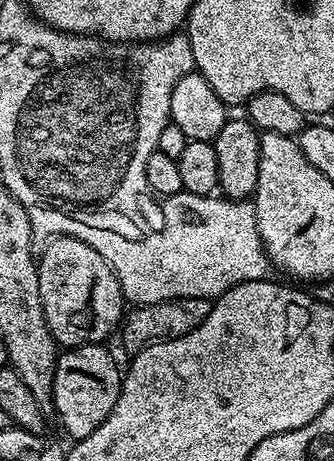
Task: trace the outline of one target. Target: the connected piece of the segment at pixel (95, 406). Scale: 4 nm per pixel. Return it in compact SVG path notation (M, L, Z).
M103 344L77 345L63 350L56 358L54 371L54 391L52 392L52 408L54 417L72 436L79 439L90 435L114 411L114 403L118 403L122 369L116 366L112 353Z

